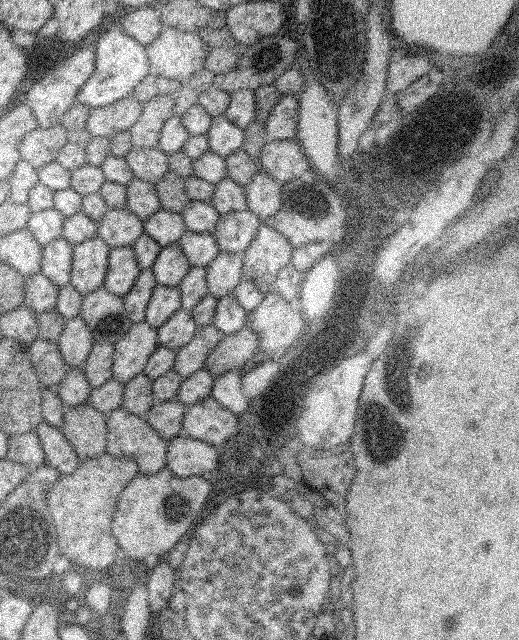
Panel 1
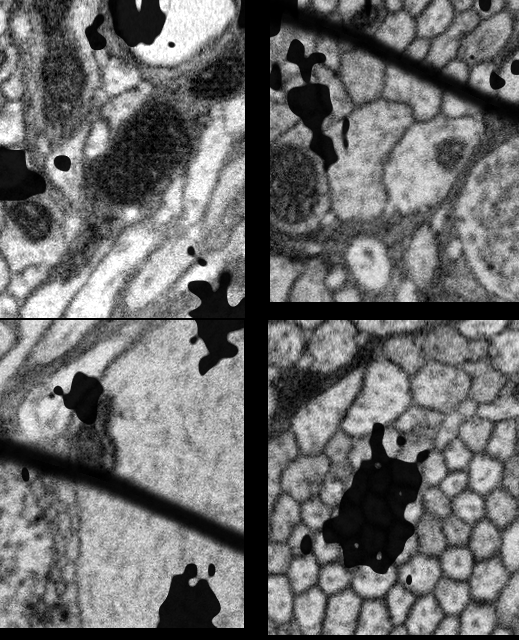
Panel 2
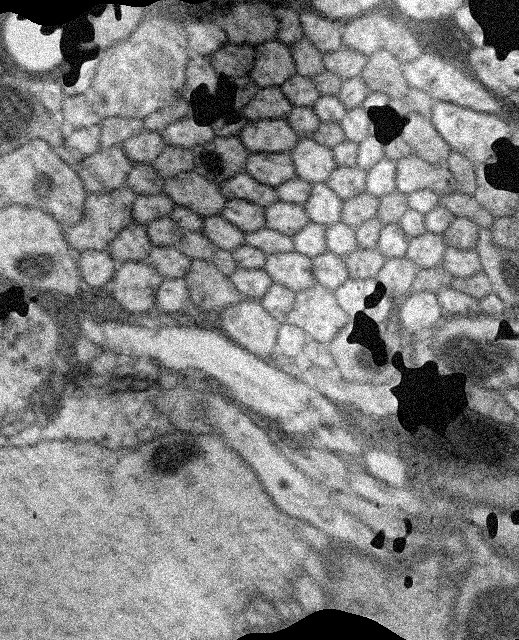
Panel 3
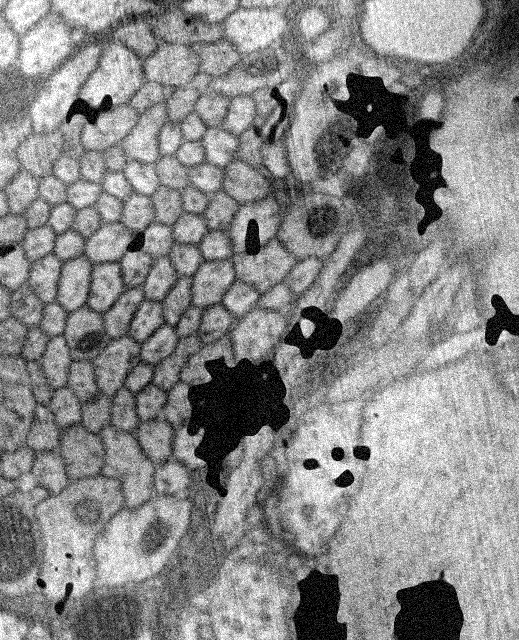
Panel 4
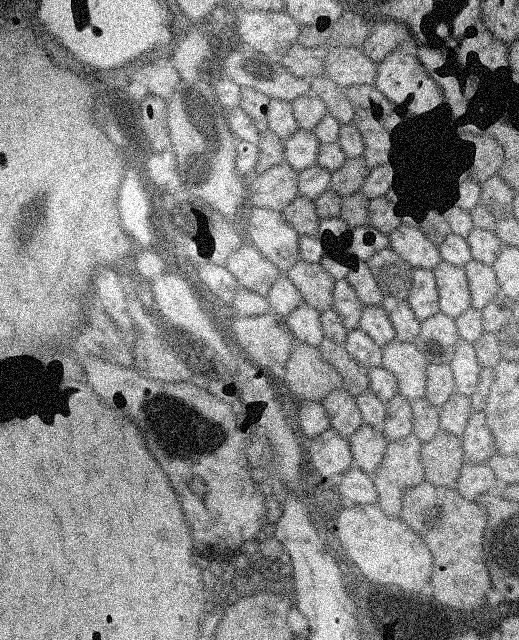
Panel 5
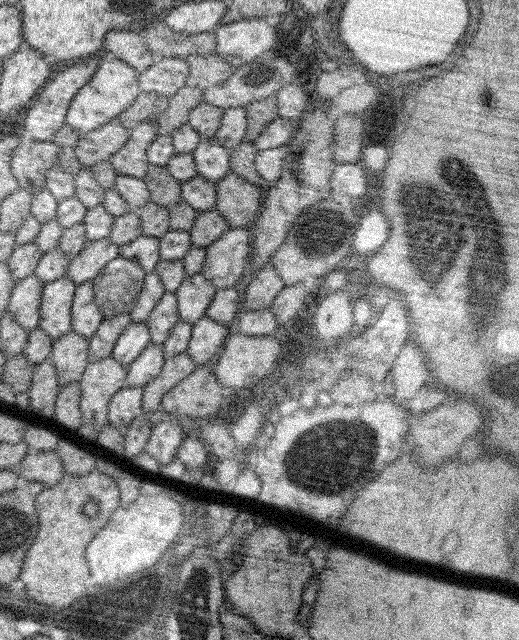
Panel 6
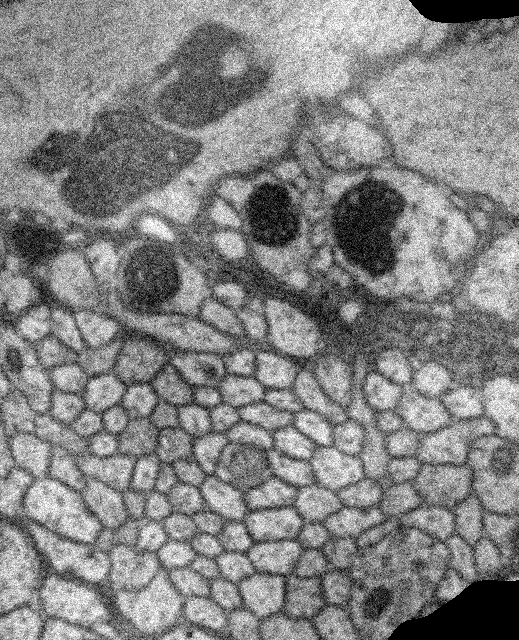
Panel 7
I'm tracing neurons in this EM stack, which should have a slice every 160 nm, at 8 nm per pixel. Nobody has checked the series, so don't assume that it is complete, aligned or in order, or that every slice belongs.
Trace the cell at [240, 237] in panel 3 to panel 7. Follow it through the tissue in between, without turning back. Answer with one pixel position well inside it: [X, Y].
[309, 422]

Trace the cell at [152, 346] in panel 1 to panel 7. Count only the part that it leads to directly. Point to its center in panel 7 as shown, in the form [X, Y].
[332, 469]

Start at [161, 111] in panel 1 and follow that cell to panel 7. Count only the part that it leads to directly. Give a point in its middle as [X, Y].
[116, 470]

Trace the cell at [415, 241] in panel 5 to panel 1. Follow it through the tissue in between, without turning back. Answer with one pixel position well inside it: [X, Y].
[119, 228]

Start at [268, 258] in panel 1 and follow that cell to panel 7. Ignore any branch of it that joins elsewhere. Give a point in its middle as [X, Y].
[225, 318]

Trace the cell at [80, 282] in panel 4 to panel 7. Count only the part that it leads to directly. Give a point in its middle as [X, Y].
[273, 523]

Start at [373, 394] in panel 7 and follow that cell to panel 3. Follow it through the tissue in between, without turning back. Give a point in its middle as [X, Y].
[171, 264]

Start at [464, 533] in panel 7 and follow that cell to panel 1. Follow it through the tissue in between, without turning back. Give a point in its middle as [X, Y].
[59, 454]

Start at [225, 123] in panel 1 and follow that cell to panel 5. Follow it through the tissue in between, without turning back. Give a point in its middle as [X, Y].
[301, 148]

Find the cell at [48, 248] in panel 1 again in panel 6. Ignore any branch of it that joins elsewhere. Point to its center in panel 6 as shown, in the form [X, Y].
[26, 298]

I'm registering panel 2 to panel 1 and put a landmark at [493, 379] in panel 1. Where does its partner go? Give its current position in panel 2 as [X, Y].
[212, 384]

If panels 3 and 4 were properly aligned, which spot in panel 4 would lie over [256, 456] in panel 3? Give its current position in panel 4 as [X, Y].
[392, 349]

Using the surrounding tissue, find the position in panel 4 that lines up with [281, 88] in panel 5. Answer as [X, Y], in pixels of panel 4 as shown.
[237, 88]

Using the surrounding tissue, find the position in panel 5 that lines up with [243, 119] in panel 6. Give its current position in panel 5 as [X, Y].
[272, 112]

